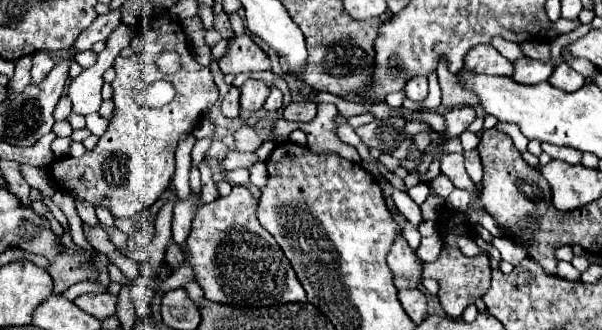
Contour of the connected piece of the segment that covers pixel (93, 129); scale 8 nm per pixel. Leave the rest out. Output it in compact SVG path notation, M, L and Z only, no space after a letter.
M94 112L85 116L85 120L85 128L87 128L91 134L97 134L97 136L103 136L103 132L105 132L107 126L109 126L109 120L105 120L99 112Z

